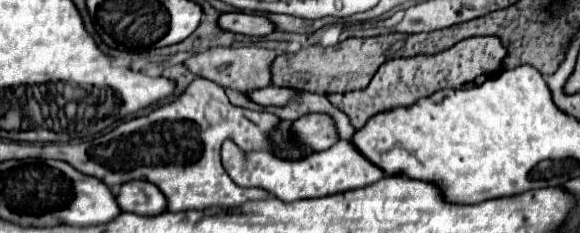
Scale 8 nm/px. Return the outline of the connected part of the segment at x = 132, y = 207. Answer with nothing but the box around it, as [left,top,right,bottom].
[115,181,165,215]

